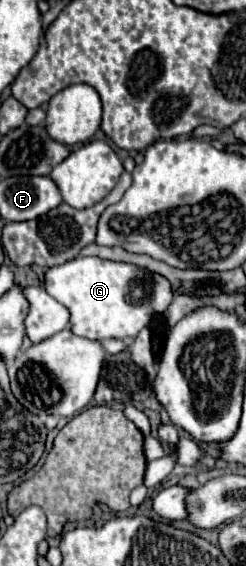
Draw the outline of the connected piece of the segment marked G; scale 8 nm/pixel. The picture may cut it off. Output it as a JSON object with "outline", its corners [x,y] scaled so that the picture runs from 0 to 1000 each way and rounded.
{"outline":[[[309,452],[244,470],[211,470],[179,491],[187,516],[285,548],[301,590],[423,601],[537,601],[626,555],[659,555],[699,527],[691,498],[626,481],[512,463],[455,463],[390,452]]]}

